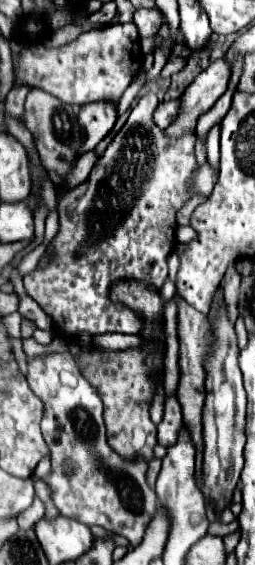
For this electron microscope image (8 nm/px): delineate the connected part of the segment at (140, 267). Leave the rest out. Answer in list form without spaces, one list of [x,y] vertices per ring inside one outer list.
[[[148,90],[132,108],[122,130],[112,138],[104,154],[98,158],[88,180],[78,188],[72,188],[66,198],[60,200],[60,232],[52,240],[50,248],[56,250],[56,260],[44,270],[34,270],[24,276],[26,292],[42,306],[52,318],[54,332],[62,338],[78,338],[82,334],[140,334],[142,318],[124,304],[110,300],[112,284],[118,280],[144,280],[156,288],[162,288],[168,278],[168,256],[176,246],[176,214],[194,196],[208,196],[214,188],[214,170],[210,164],[198,166],[194,158],[196,136],[182,136],[170,140],[164,130],[152,122],[152,112],[158,104],[156,92]]]

